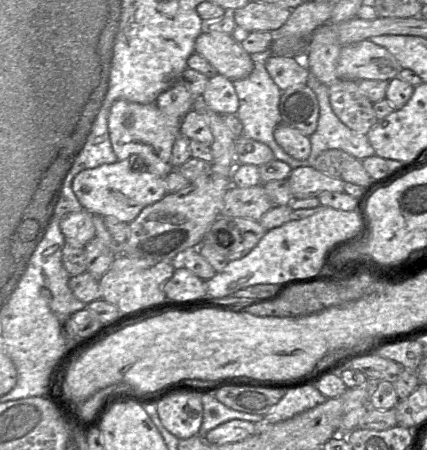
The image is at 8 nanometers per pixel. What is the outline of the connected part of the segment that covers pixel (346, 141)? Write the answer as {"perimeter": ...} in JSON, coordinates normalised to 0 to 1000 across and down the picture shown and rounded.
{"perimeter":[[[724,160],[719,189],[740,209],[747,229],[747,262],[738,293],[724,302],[728,338],[719,356],[724,369],[761,333],[796,331],[850,356],[878,344],[878,336],[857,300],[845,300],[815,284],[782,253],[773,222],[770,193],[745,180]]]}

